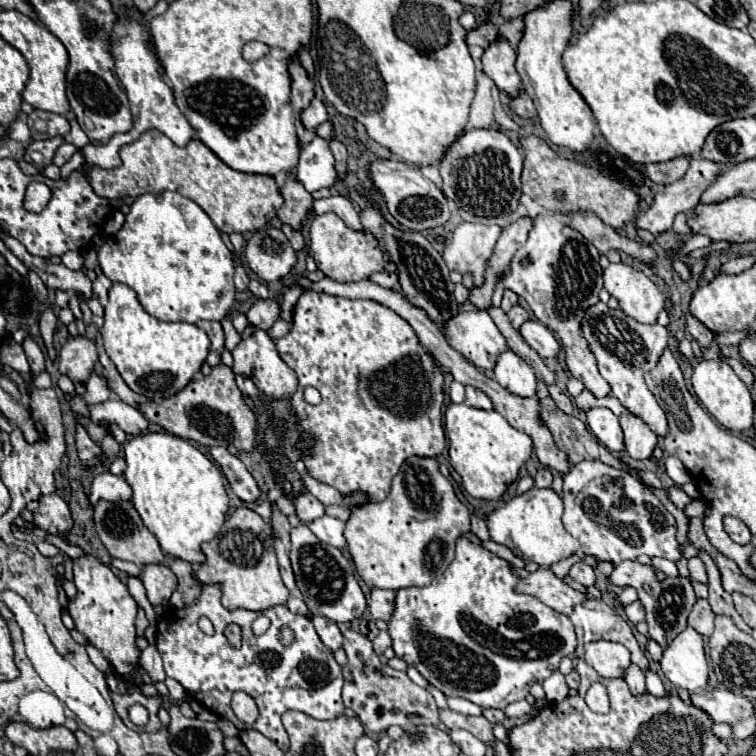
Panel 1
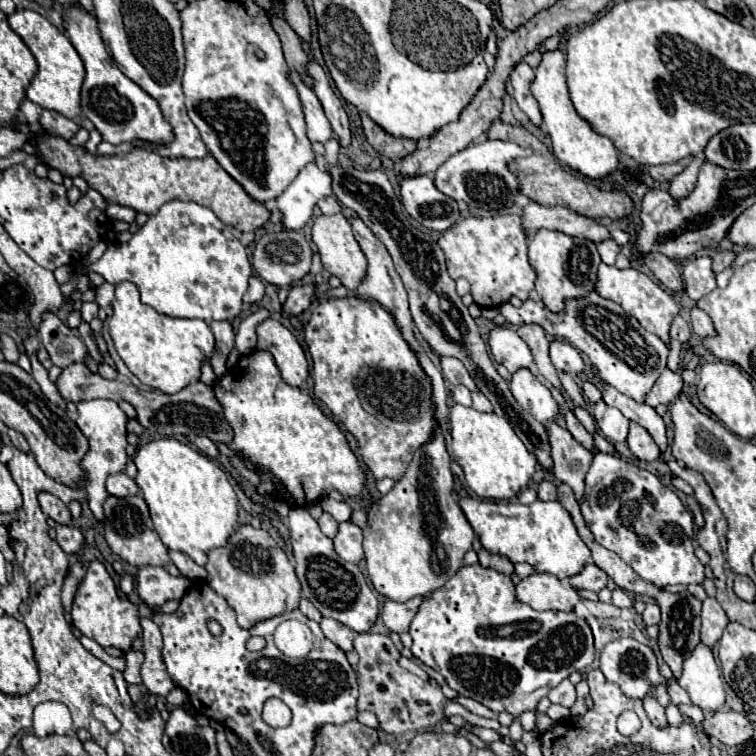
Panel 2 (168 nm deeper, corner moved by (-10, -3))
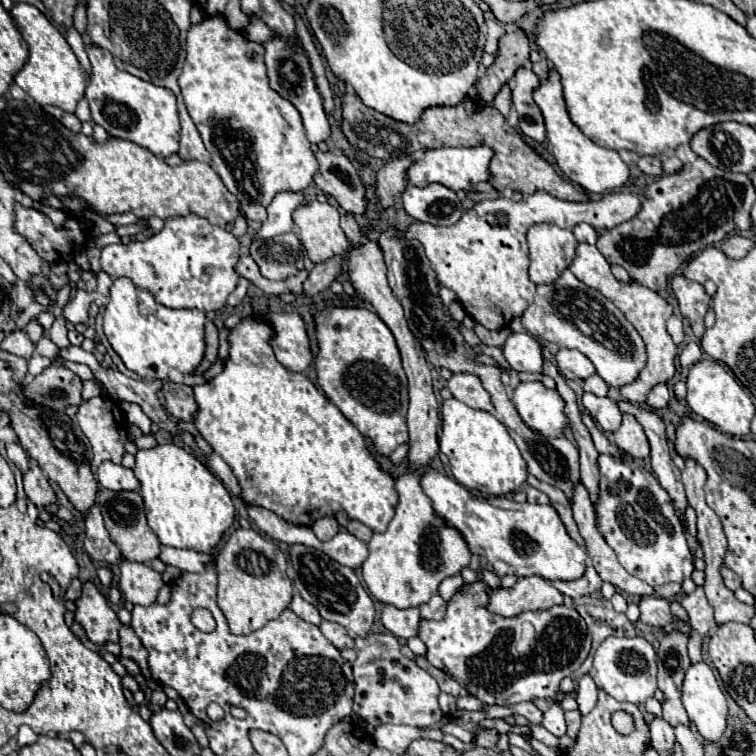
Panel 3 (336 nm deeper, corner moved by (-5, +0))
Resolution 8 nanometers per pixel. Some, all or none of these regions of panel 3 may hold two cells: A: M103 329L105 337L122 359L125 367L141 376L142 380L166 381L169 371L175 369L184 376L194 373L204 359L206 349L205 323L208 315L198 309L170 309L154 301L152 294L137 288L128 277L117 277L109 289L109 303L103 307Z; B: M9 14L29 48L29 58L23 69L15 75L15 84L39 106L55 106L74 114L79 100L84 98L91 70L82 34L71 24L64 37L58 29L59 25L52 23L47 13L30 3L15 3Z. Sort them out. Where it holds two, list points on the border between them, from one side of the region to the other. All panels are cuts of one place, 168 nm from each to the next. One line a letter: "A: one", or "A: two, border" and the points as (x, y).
A: one
B: two, border (66, 37), (66, 42), (82, 68), (88, 74)

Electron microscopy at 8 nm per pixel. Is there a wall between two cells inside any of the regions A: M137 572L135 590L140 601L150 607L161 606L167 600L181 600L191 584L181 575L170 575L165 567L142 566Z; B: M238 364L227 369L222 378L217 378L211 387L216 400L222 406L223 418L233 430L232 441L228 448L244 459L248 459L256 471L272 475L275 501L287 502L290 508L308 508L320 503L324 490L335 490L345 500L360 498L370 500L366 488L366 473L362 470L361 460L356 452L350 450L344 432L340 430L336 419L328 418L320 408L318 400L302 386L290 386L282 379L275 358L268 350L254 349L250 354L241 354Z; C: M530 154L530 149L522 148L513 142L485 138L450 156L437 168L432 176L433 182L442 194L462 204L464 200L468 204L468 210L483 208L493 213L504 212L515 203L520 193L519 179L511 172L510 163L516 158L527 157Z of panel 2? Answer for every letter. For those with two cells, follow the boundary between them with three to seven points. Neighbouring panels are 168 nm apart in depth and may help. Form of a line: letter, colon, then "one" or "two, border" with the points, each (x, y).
A: one
B: one
C: one

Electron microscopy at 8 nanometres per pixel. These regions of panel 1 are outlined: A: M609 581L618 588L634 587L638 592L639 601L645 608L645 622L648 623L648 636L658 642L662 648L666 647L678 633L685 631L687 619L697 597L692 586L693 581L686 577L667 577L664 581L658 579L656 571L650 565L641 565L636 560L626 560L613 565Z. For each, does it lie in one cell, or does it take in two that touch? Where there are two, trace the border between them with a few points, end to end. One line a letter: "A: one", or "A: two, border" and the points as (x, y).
A: one

